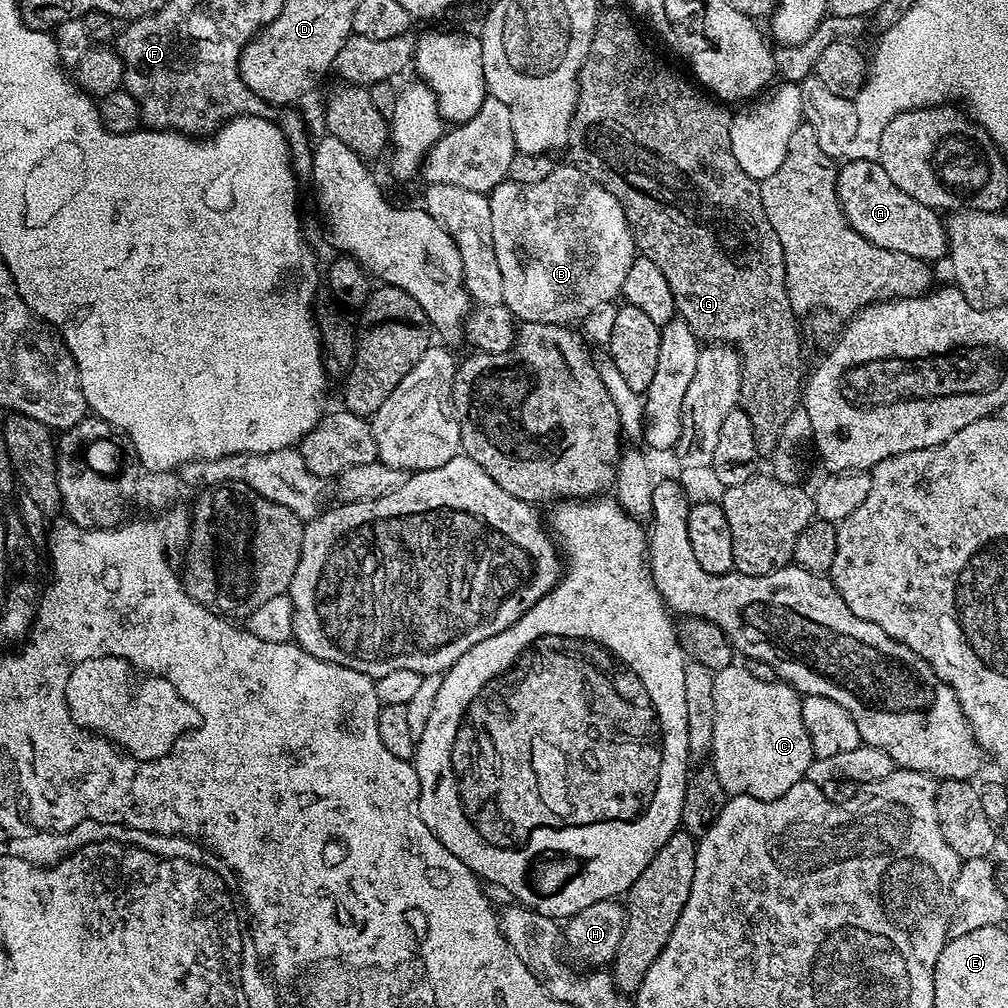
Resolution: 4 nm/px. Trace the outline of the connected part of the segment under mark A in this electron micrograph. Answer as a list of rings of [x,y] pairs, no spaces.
[[[879,159],[841,163],[836,174],[836,193],[852,229],[862,238],[874,242],[874,246],[898,250],[929,262],[945,259],[948,233],[941,213],[898,190],[898,186],[890,182],[886,170],[882,170]]]

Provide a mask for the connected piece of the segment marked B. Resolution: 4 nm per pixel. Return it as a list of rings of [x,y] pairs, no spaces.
[[[491,98],[484,100],[478,113],[464,123],[449,127],[433,148],[428,149],[422,165],[423,183],[462,186],[462,190],[490,193],[490,230],[494,238],[494,254],[498,254],[498,266],[502,269],[503,305],[512,311],[517,321],[546,322],[571,325],[571,320],[583,321],[603,304],[610,304],[624,291],[626,270],[636,259],[635,239],[628,227],[624,208],[601,184],[596,184],[585,172],[575,166],[553,167],[550,178],[533,184],[503,182],[491,192],[491,188],[507,177],[510,162],[516,156],[514,126],[510,110],[504,102]]]

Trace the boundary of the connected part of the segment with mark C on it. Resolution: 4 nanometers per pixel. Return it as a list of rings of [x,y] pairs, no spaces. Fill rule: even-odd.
[[[744,666],[723,668],[721,672],[713,675],[712,681],[714,682],[714,742],[712,743],[710,766],[718,774],[718,782],[722,782],[725,793],[732,796],[749,796],[759,800],[777,800],[779,796],[786,794],[786,790],[790,790],[790,786],[794,786],[799,780],[807,777],[808,767],[814,759],[810,736],[807,734],[806,726],[802,722],[801,693],[783,682],[761,682],[761,680],[748,673]]]

